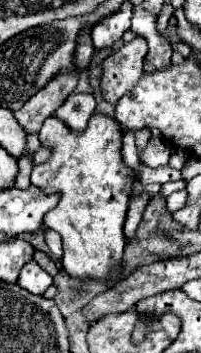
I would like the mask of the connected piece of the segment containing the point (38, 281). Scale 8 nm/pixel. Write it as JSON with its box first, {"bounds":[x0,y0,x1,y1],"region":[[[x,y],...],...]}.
{"bounds":[17,260,53,294],"region":[[[31,260],[21,268],[17,284],[21,284],[21,288],[29,290],[31,294],[43,294],[53,284],[53,278],[45,270],[41,270],[37,262]]]}

